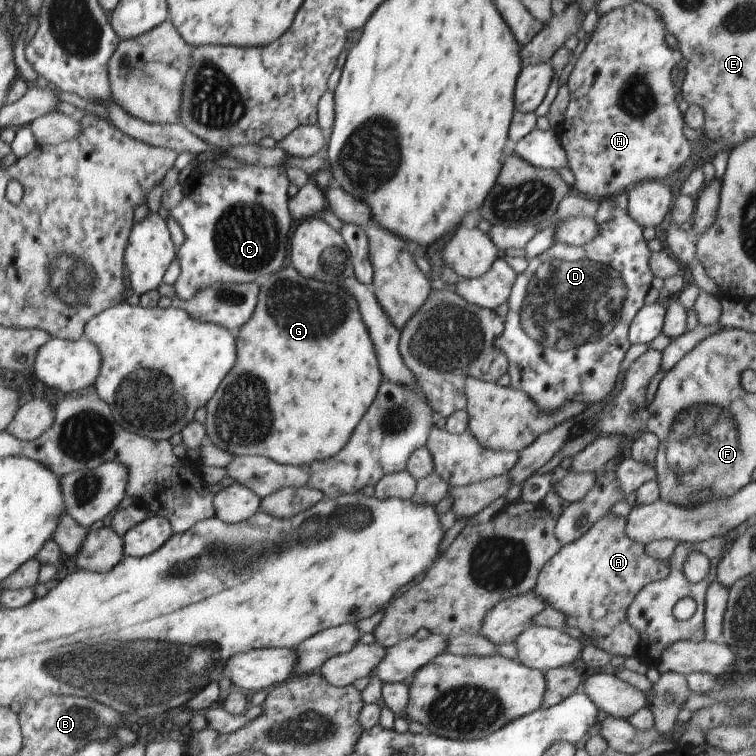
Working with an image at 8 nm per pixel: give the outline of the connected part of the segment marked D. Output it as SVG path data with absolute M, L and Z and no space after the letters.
M607 197L599 200L600 206L596 220L602 226L606 225L606 232L601 232L595 240L592 240L584 247L574 247L573 245L556 241L543 254L528 260L528 268L517 276L512 293L507 301L510 310L508 310L505 322L505 332L501 335L498 344L509 363L507 371L511 379L509 387L528 394L530 400L534 400L534 404L538 404L538 408L542 412L556 412L558 408L562 408L564 404L569 402L582 402L582 404L586 403L589 406L606 400L606 397L615 388L621 364L631 347L631 343L628 341L630 324L636 314L645 306L644 300L652 287L654 277L649 268L649 259L652 252L650 252L647 241L644 239L643 228L632 221L632 218L622 206L618 208L614 199L614 197Z

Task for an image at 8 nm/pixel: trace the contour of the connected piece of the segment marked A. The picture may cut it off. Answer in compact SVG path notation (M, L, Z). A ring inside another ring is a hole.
M603 516L578 540L563 547L540 571L533 592L550 607L564 612L567 626L590 636L592 644L612 654L639 656L639 634L626 614L638 592L648 584L662 580L671 570L669 560L646 554L645 545L626 536L626 517Z

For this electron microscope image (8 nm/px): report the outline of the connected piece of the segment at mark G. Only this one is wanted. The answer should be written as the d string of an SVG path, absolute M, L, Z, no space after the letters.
M293 266L281 268L260 286L254 314L241 326L236 338L235 366L222 380L214 398L206 402L206 441L234 457L256 455L283 465L300 466L329 459L348 444L383 381L356 298L336 284L306 280Z

